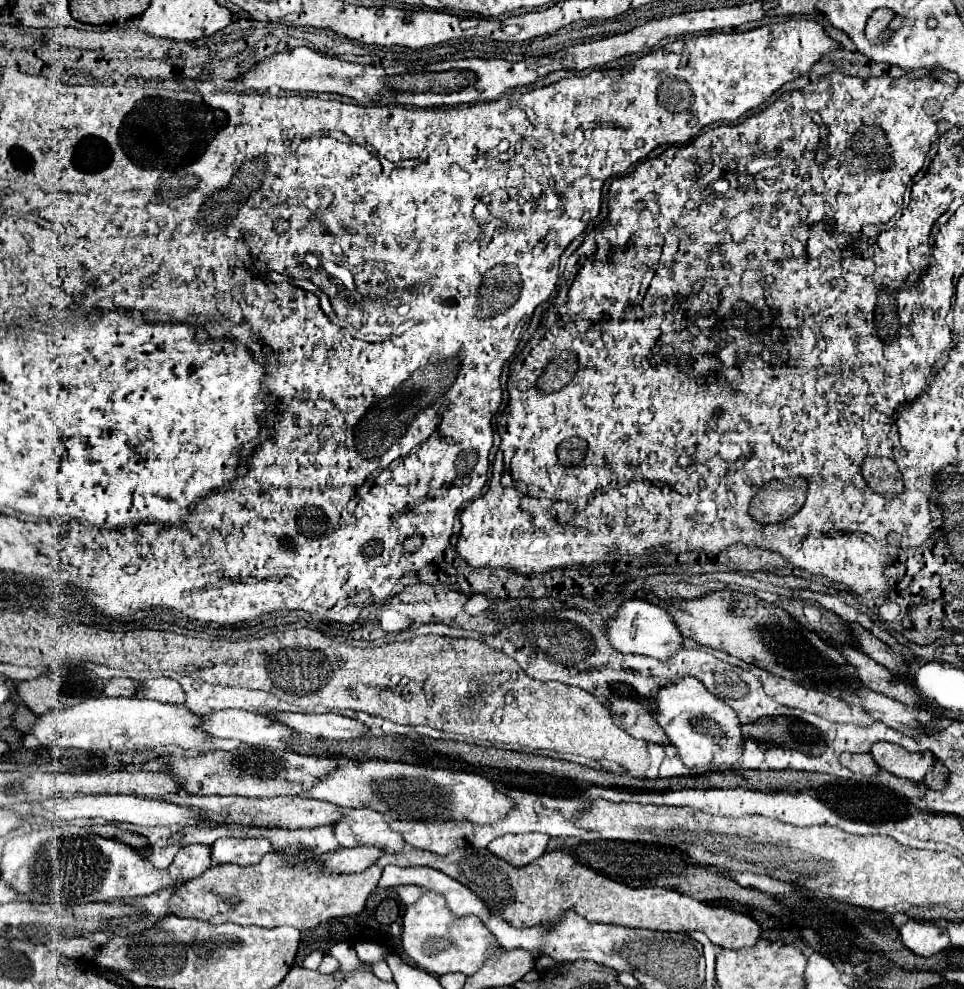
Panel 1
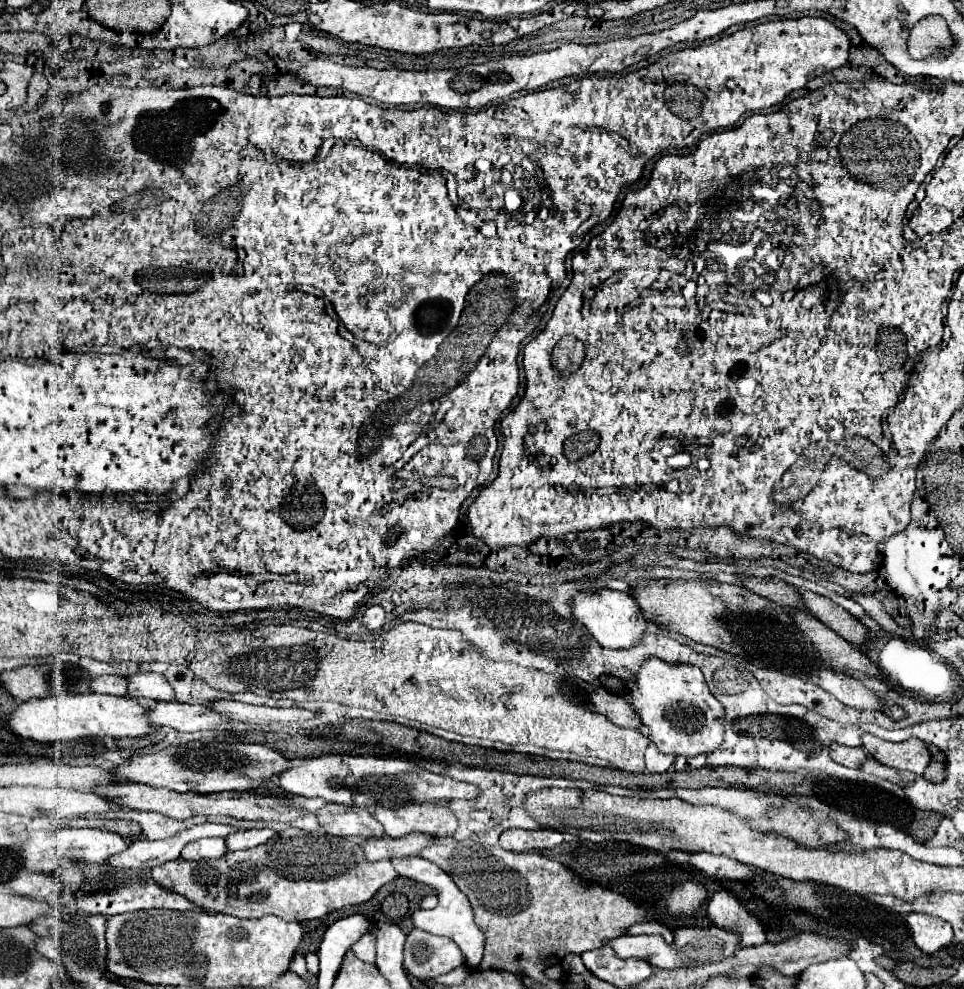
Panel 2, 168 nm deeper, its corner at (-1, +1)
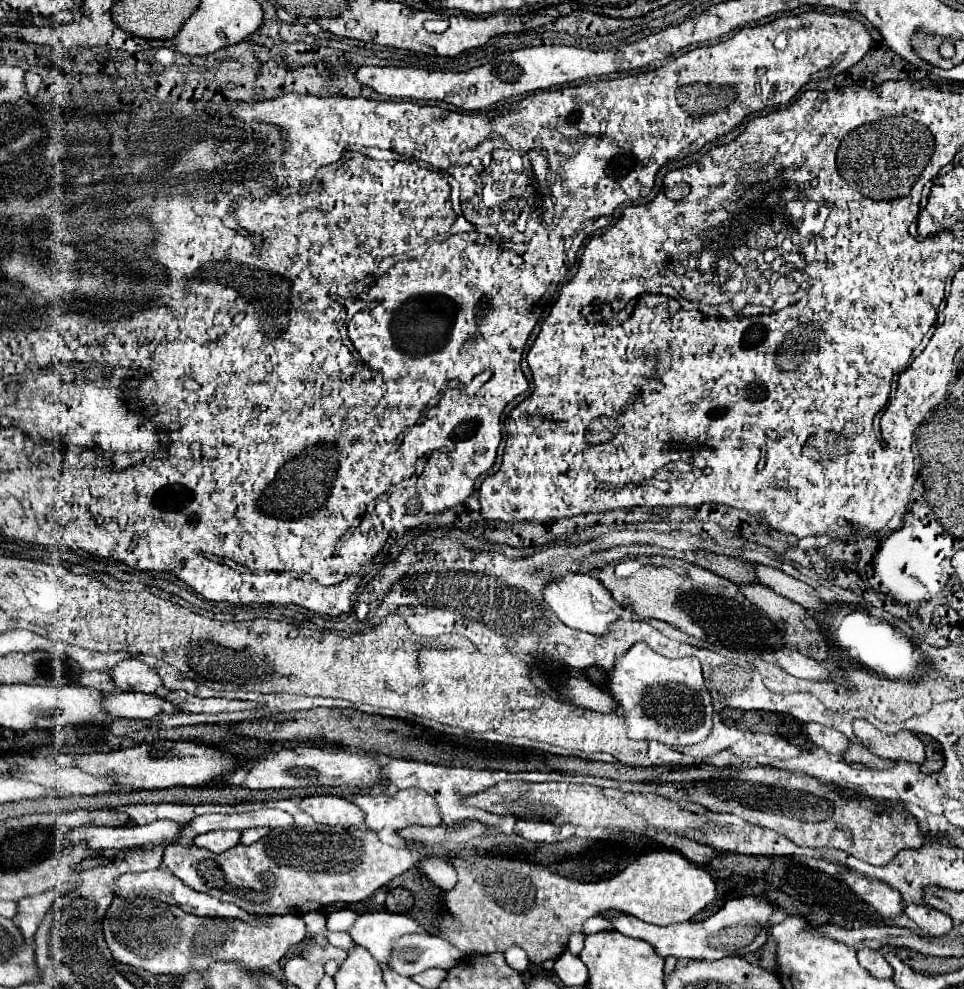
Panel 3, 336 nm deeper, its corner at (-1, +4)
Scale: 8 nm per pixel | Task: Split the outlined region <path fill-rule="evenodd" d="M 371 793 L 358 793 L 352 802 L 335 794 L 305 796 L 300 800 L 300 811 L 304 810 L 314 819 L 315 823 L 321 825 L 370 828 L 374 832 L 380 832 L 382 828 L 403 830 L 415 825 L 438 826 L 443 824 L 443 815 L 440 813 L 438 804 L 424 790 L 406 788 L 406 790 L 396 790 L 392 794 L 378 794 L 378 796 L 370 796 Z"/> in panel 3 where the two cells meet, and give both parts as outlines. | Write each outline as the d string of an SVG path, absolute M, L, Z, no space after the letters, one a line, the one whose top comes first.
M406 788L406 790L396 790L392 794L378 794L378 796L370 796L371 793L358 793L352 800L364 814L366 829L370 828L374 832L380 832L382 828L403 830L406 827L415 825L438 826L443 824L443 815L440 813L438 804L424 790Z
M335 794L305 796L300 800L300 811L304 810L315 823L330 827L365 828L364 814L360 808Z

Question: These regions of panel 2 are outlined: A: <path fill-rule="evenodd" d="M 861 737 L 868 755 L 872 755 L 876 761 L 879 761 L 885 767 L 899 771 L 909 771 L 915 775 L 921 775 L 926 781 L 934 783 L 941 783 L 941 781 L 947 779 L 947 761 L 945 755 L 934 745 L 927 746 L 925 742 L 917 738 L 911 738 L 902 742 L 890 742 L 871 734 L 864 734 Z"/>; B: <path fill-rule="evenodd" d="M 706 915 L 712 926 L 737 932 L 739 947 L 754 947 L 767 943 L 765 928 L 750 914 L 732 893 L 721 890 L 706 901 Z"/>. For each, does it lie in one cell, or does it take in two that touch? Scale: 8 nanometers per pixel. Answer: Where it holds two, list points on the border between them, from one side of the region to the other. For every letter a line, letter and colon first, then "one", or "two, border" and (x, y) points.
A: two, border (929, 746), (930, 758), (921, 775)
B: one

